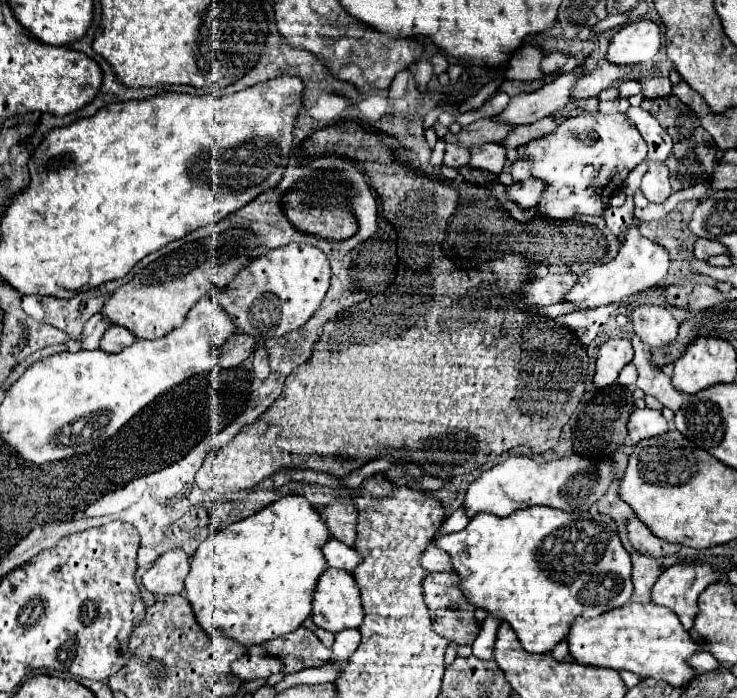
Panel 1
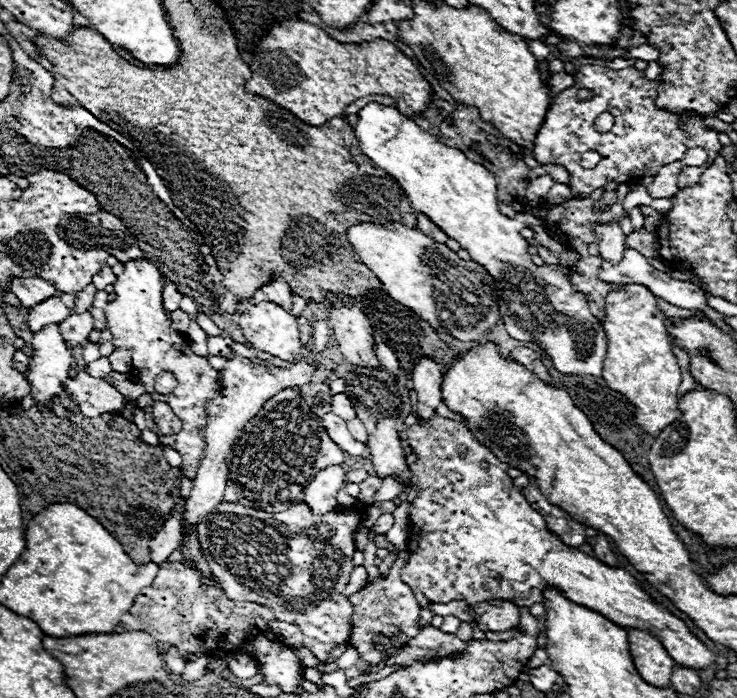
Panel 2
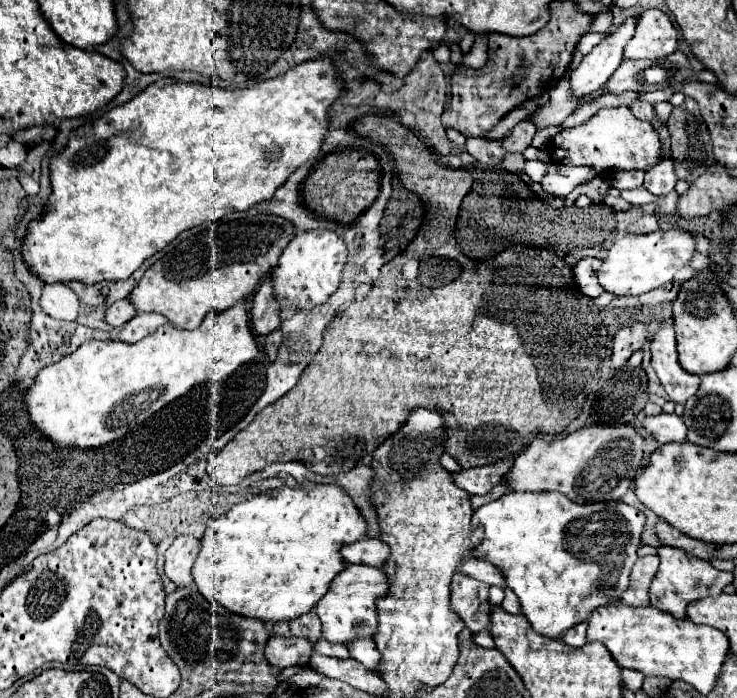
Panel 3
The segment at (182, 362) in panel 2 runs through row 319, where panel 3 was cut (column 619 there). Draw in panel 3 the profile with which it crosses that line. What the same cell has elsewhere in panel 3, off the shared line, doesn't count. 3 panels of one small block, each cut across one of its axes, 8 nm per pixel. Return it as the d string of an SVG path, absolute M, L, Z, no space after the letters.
M628 106L618 108L606 108L596 112L588 122L562 130L552 140L552 152L562 150L562 162L564 164L588 164L594 166L598 172L602 170L648 170L650 166L656 166L662 154L660 136L654 130L650 122L638 120Z

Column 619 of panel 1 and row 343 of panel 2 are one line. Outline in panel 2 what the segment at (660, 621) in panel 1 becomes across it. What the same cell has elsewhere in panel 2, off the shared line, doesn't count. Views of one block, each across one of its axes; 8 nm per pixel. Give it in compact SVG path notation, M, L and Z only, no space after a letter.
M630 284L626 290L612 290L606 296L606 318L602 324L608 338L608 354L602 372L606 386L618 390L628 402L634 402L634 422L638 422L644 434L660 434L670 422L680 418L676 406L682 370L672 352L666 316L658 310L656 296L642 284Z

